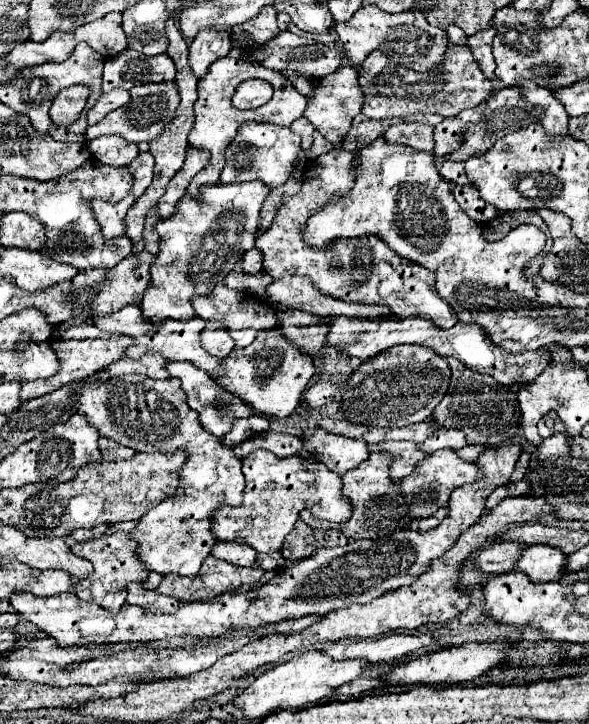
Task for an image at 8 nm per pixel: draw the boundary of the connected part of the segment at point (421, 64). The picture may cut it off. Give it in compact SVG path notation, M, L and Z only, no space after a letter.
M363 6L347 22L337 22L333 28L345 48L345 58L351 66L361 66L367 54L371 54L373 50L381 50L395 64L403 64L415 70L429 70L443 60L443 52L449 44L445 30L431 26L425 20L425 14L419 10L387 14L377 6Z

